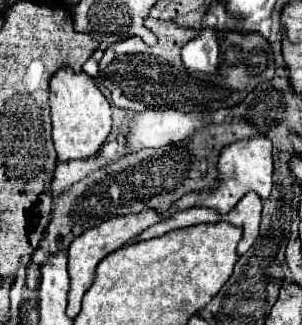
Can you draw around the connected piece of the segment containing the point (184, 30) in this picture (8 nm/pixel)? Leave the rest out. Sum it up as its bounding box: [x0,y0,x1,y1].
[99,19,275,111]

